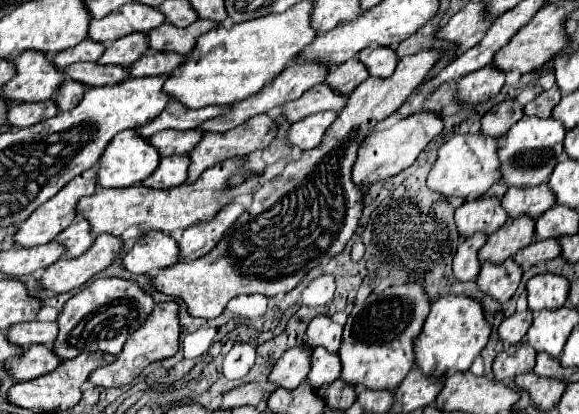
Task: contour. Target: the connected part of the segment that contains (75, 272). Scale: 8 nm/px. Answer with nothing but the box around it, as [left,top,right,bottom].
[41,233,123,293]

